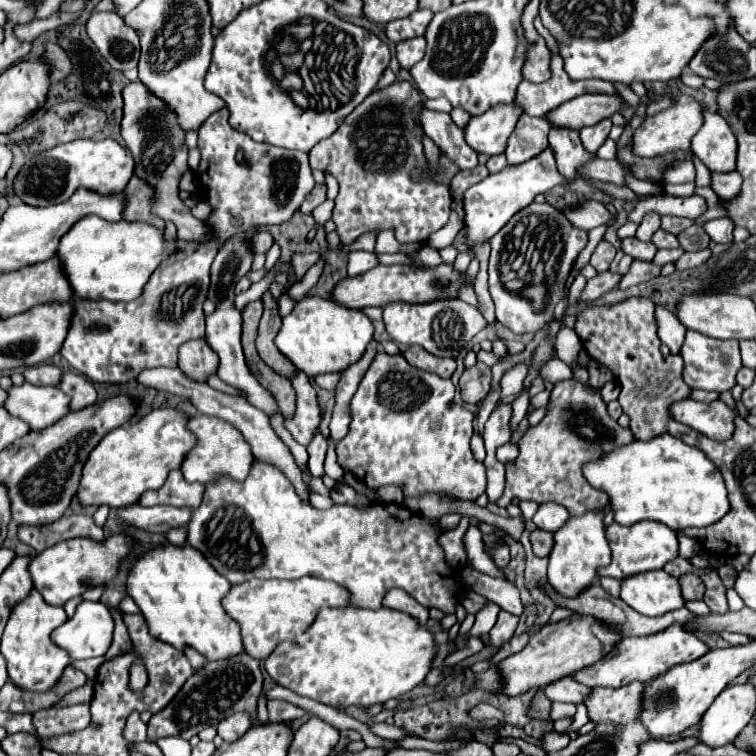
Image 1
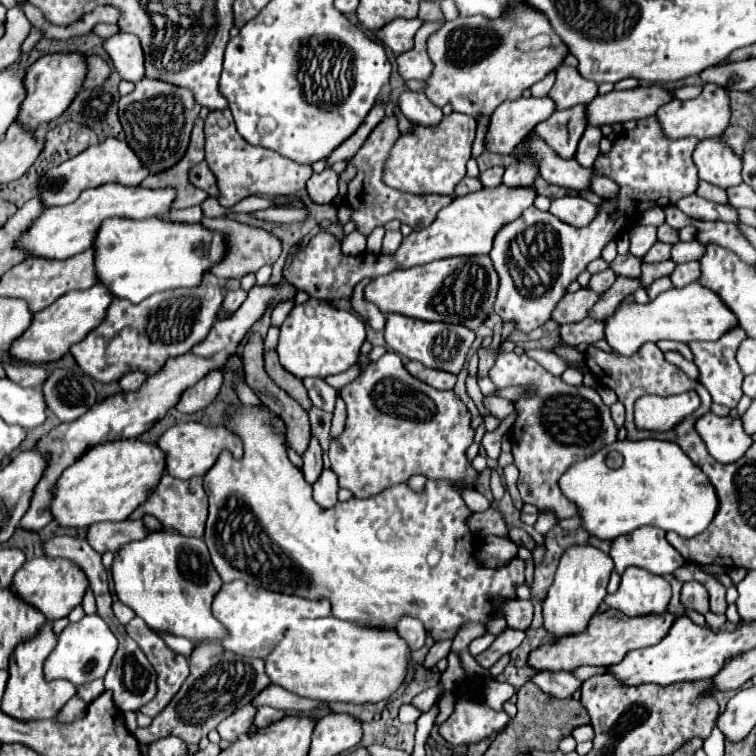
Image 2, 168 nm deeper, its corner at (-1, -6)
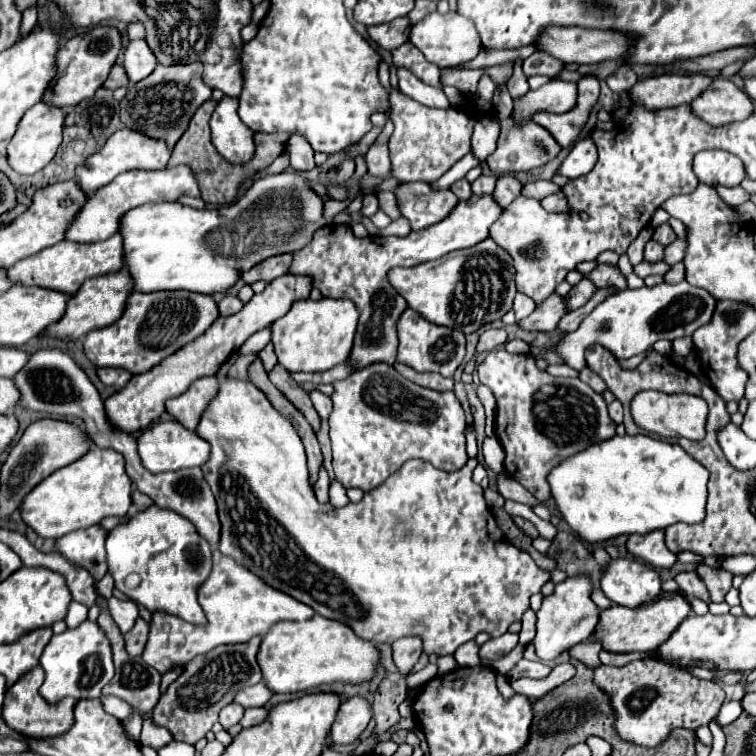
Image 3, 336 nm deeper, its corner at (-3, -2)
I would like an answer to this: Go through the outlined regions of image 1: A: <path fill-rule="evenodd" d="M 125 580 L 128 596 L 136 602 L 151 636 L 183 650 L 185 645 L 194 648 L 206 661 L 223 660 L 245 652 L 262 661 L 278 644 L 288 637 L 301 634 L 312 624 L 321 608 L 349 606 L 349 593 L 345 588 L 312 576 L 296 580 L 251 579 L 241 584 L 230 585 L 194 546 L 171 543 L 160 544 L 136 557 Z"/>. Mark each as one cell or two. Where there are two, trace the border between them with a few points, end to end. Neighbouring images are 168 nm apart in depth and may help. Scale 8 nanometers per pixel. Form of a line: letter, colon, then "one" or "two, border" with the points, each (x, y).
A: two, border (231, 585), (221, 599), (221, 606), (239, 627), (242, 649), (244, 651)

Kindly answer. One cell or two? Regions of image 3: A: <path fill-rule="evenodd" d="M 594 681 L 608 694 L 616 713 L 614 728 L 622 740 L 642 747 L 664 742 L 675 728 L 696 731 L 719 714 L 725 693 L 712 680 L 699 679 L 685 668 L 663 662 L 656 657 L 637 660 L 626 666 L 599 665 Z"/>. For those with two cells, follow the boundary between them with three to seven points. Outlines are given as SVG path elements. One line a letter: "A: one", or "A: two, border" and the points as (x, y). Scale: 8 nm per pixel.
A: one

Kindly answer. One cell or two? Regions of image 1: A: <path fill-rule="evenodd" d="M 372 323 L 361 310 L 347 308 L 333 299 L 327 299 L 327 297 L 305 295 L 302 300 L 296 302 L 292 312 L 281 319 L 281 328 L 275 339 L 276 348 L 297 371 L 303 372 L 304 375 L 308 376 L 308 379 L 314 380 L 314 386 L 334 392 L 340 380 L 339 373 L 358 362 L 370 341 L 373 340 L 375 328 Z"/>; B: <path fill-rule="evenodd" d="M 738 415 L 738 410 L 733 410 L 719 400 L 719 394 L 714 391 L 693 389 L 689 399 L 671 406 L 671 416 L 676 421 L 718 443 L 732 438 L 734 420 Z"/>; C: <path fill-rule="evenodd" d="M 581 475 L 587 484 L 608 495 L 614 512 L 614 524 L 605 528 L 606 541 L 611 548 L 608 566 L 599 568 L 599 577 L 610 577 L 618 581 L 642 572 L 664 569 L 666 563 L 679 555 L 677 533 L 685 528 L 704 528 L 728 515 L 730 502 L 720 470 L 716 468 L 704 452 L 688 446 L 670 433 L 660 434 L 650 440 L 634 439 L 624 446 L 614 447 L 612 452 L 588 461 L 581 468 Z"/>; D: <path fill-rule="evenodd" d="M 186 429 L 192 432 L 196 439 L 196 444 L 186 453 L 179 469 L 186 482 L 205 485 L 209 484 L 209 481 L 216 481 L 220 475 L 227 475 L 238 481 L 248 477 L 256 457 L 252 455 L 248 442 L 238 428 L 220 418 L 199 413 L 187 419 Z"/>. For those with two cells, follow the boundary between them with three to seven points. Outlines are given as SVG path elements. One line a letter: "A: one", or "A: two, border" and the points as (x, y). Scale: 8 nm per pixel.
A: two, border (338, 373), (336, 371), (319, 373), (310, 378)
B: two, border (690, 398), (706, 403), (718, 399)
C: two, border (615, 523), (630, 525), (636, 521), (650, 519), (663, 522), (677, 532)
D: one

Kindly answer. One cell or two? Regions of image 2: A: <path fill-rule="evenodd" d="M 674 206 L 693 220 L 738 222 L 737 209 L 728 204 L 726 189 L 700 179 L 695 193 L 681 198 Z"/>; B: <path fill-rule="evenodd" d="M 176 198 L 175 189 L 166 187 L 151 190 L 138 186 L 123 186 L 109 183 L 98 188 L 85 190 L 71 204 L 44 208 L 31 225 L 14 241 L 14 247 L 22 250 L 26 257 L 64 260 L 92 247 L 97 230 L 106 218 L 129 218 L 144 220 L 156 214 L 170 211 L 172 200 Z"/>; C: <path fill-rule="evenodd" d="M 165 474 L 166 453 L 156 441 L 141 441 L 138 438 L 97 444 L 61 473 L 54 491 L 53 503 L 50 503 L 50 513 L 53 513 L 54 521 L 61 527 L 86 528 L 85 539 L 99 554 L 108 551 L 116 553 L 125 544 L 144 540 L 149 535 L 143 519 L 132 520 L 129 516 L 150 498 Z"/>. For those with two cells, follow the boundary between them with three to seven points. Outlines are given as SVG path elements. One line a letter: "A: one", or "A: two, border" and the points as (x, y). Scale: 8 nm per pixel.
A: two, border (694, 193), (712, 201), (727, 204)
B: one
C: two, border (128, 517), (118, 521), (96, 521), (86, 529)

